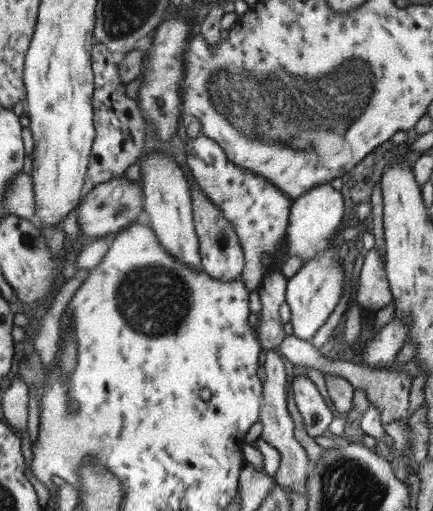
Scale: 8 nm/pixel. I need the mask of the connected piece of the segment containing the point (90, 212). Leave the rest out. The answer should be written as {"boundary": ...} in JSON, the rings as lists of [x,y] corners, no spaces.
{"boundary":[[[124,175],[92,186],[83,194],[82,202],[76,206],[78,228],[83,232],[83,236],[116,235],[131,225],[139,213],[143,211],[142,188],[137,184],[137,180],[125,180]]]}

